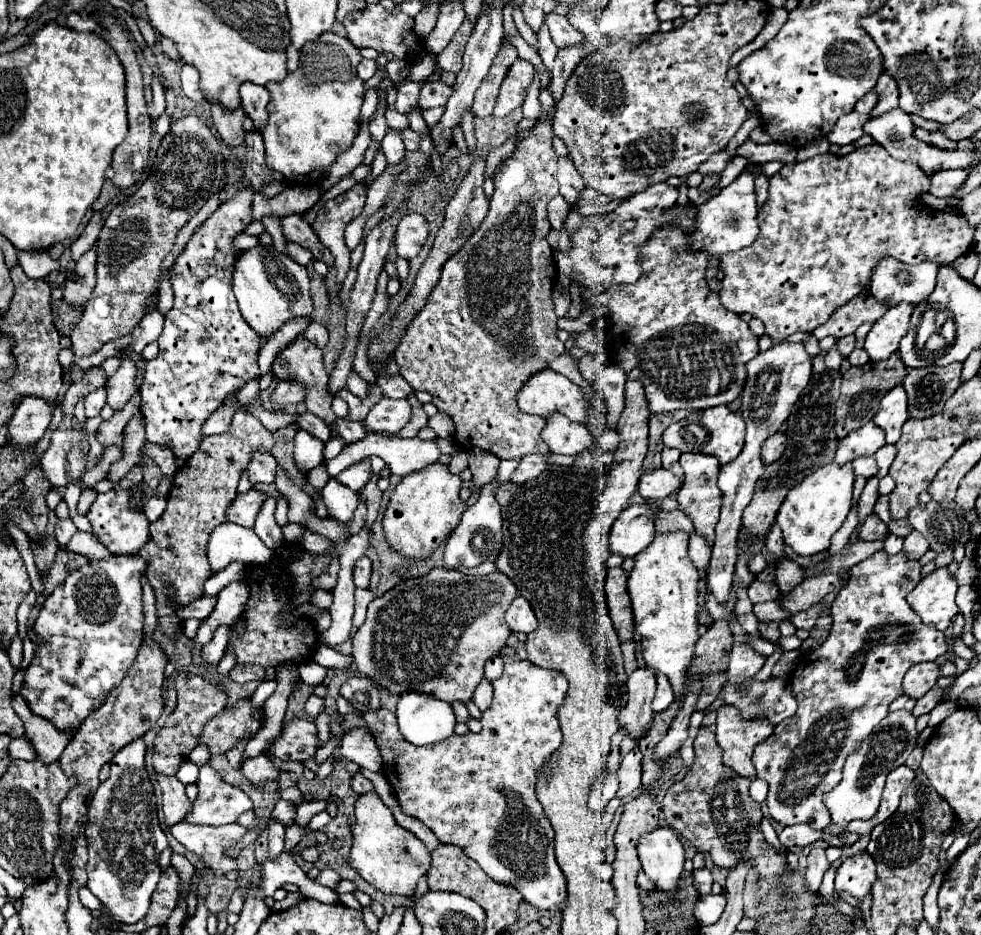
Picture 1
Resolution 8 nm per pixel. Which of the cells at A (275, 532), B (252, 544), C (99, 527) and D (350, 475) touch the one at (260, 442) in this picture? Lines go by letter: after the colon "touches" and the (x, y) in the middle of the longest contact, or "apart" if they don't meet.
A: apart
B: touches (207, 544)
C: touches (148, 539)
D: apart

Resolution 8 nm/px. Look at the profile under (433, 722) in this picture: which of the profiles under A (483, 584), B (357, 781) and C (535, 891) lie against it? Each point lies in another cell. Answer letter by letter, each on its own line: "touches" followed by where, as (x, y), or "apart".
A: touches (427, 695)
B: apart
C: touches (417, 744)

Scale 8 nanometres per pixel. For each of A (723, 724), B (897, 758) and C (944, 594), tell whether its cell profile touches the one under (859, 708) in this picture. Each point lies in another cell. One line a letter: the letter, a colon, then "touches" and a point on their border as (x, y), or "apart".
A: touches (755, 748)
B: touches (842, 769)
C: touches (918, 614)

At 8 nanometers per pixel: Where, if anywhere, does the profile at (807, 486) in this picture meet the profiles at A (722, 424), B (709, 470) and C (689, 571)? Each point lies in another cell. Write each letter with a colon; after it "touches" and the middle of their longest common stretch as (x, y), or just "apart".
A: apart
B: apart
C: apart

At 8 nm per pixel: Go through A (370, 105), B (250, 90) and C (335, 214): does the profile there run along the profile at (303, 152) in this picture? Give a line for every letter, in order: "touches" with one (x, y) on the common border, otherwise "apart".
A: touches (361, 108)
B: touches (266, 107)
C: apart

